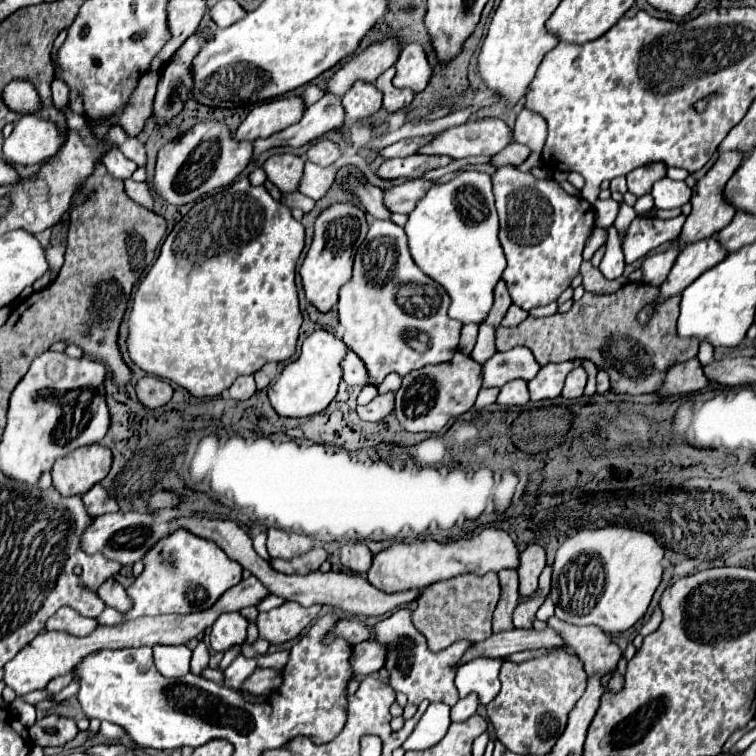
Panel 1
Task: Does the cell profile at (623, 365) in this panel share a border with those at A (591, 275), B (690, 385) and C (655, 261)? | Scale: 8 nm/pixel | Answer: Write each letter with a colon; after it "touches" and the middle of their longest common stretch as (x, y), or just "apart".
A: touches (606, 294)
B: touches (669, 367)
C: touches (650, 283)

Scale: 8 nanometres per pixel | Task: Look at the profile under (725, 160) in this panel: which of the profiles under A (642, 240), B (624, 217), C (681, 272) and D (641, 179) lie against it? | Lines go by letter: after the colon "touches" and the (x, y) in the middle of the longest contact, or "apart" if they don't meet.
A: touches (682, 227)
B: apart
C: touches (700, 240)
D: apart

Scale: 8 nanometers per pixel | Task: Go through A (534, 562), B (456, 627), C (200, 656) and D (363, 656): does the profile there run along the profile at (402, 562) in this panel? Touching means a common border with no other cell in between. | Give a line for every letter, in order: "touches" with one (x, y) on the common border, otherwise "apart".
A: touches (518, 560)
B: touches (461, 574)
C: apart
D: apart

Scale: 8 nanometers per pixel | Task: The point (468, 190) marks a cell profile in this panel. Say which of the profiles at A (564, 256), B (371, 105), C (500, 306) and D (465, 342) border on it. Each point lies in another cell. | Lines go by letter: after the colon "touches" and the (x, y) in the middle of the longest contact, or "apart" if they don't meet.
A: touches (498, 228)
B: apart
C: touches (492, 300)
D: touches (471, 322)

